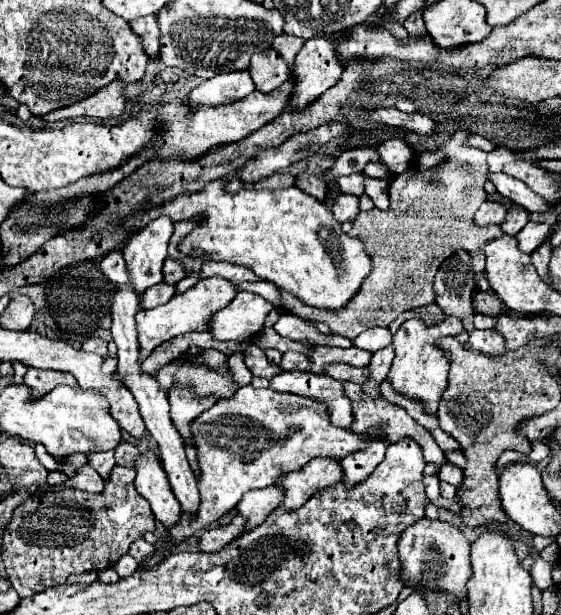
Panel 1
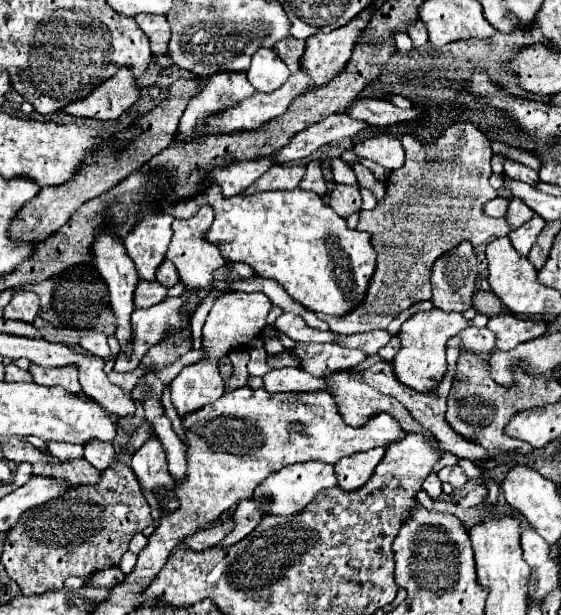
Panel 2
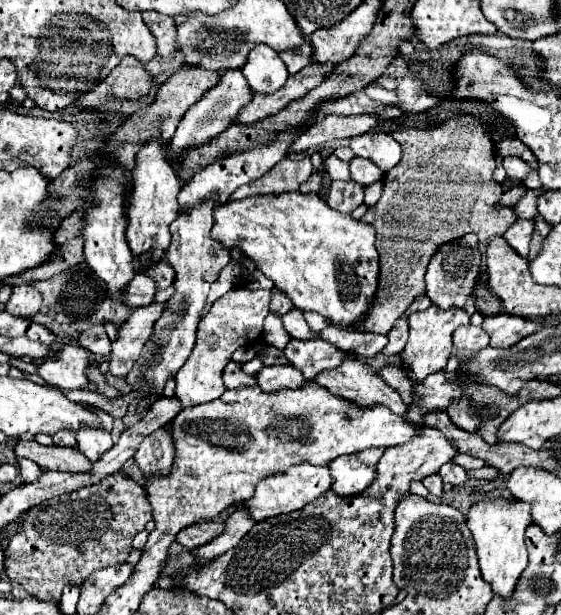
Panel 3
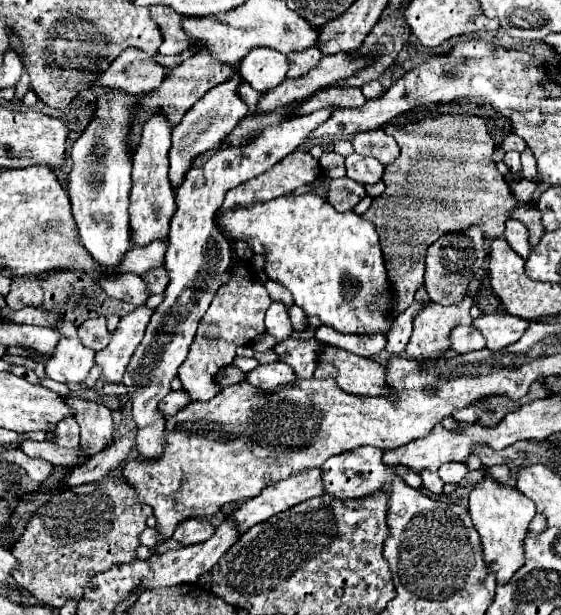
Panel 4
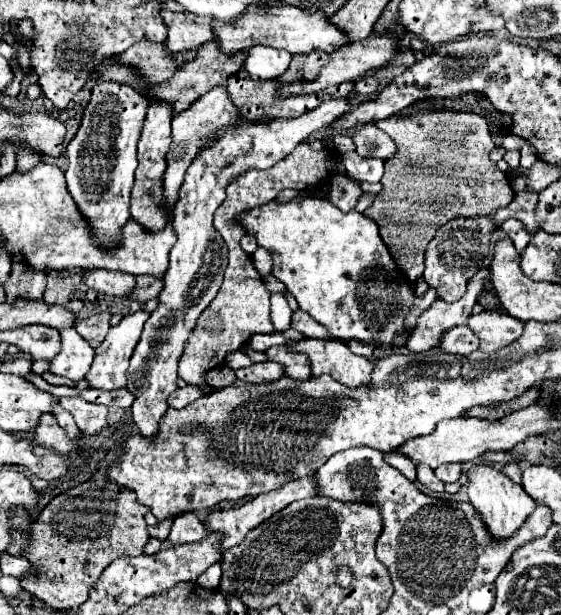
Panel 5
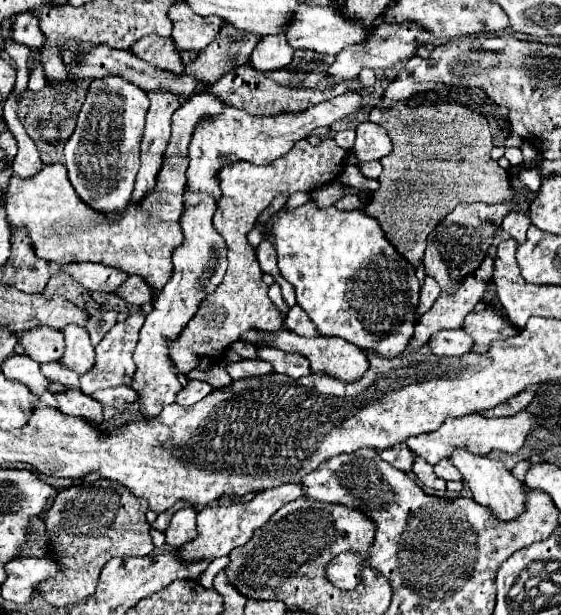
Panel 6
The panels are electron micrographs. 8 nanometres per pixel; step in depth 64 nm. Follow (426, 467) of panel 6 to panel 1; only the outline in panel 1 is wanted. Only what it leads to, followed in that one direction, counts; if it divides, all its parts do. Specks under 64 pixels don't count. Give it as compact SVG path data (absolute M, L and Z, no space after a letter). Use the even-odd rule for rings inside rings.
M424 476L424 488L426 488L426 496L430 500L440 496L440 480L438 476Z

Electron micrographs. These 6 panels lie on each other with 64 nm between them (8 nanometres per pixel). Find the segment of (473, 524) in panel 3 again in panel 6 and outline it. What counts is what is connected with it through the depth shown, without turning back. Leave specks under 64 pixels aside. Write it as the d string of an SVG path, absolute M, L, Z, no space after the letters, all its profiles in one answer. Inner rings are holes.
M456 448L456 452L452 452L452 456L448 460L460 470L462 478L466 482L470 482L472 498L476 502L492 508L492 512L500 520L512 520L512 518L516 518L524 510L522 482L512 476L512 472L508 470L508 466L506 466L504 460L490 458L490 456L480 456L480 454L470 454L466 448Z

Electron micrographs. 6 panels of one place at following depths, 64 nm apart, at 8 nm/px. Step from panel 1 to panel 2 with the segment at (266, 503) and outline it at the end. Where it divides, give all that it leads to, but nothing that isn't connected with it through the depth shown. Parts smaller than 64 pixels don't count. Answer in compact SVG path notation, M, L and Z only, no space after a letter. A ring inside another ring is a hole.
M248 498L248 500L242 500L240 504L238 504L238 508L236 508L236 512L234 512L234 524L236 524L236 528L216 546L216 548L224 548L224 546L232 546L232 544L238 544L242 538L246 538L256 526L258 526L258 522L262 520L262 512L260 512L260 508L258 508L258 504L254 504L252 502L252 498Z

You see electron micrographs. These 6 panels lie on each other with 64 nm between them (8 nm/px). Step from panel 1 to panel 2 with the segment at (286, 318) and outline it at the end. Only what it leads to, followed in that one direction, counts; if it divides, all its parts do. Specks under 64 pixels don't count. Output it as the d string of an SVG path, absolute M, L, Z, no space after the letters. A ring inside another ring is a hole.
M282 314L274 324L282 334L296 342L334 342L334 336L330 332L310 328L298 314Z

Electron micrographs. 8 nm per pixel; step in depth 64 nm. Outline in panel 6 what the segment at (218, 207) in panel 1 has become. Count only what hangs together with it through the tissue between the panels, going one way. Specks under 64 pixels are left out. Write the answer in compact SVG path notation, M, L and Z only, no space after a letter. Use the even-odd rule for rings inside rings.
M306 202L292 212L280 210L274 214L266 224L264 234L270 230L276 238L274 246L278 252L280 274L296 288L298 304L310 316L320 334L340 336L362 350L384 358L404 354L418 322L416 308L420 300L420 280L416 278L416 268L396 252L390 240L386 240L376 218L366 216L362 210L342 212L336 206L320 210L312 202Z

